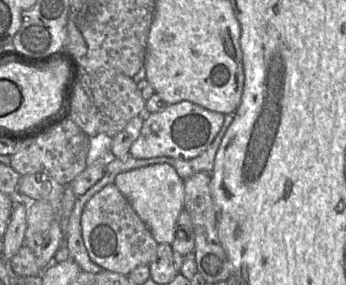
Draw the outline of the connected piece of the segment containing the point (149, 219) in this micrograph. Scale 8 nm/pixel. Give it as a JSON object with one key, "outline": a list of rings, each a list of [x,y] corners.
{"outline":[[[167,163],[132,169],[116,176],[114,184],[128,200],[158,244],[174,242],[176,222],[184,208],[184,180]]]}

